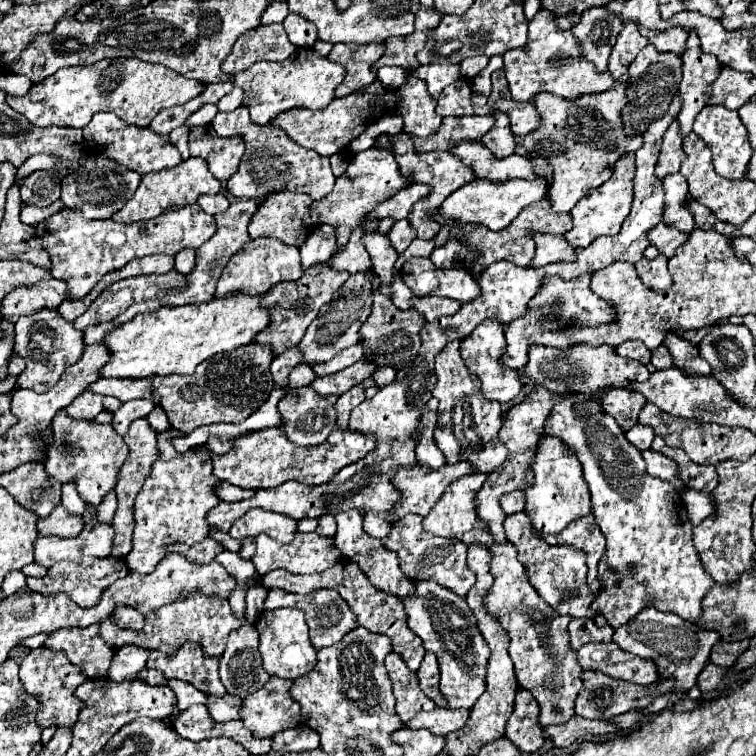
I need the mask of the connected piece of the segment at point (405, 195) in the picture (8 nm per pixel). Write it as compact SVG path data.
M415 183L413 187L407 187L403 191L399 191L395 197L387 199L383 205L375 207L375 211L371 211L371 215L367 215L369 219L405 219L411 213L411 205L415 205L419 199L427 197L431 193L431 189L427 185L419 185Z

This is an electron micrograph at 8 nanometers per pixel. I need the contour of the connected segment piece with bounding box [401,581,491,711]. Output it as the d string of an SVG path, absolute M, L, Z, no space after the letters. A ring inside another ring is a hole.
M417 581L415 595L401 599L409 617L409 629L423 639L423 647L437 655L441 667L441 695L447 699L447 709L467 709L485 691L485 673L489 647L477 629L477 619L465 597L441 587L435 581Z

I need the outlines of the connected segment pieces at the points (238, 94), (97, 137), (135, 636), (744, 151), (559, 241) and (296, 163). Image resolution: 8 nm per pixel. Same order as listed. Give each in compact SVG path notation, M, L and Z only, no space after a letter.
M233 87L231 93L227 93L227 95L217 103L217 107L219 107L219 111L233 111L233 109L241 107L241 103L243 103L243 89Z
M95 113L93 119L91 119L91 123L87 127L83 127L83 137L85 137L87 147L95 155L113 157L117 163L125 165L131 171L137 171L139 175L171 169L171 167L177 167L181 163L181 153L169 141L169 137L157 135L151 129L127 125L125 121L121 121L113 113Z
M191 593L185 599L179 599L175 603L163 605L155 611L155 617L145 617L145 619L155 619L151 623L145 623L143 631L125 631L115 627L115 623L107 617L103 619L101 625L101 637L103 641L113 647L119 649L123 645L139 645L143 649L157 649L161 653L173 653L179 645L183 643L199 643L203 653L207 657L219 657L225 651L225 643L231 631L239 629L239 617L235 617L235 613L231 611L229 603L225 599L219 597L207 597L203 593Z
M707 105L703 107L703 111L697 115L693 131L709 145L709 149L713 151L713 165L715 171L719 171L721 177L725 179L739 179L745 177L747 173L747 163L753 155L753 149L749 145L747 139L747 129L743 127L737 111L731 111L727 107L721 105Z
M533 233L531 235L537 251L535 257L531 259L529 267L541 267L557 261L575 261L575 249L563 239L563 235L547 235L547 233Z
M255 125L255 141L249 143L249 159L241 161L239 171L227 181L227 189L235 197L257 201L279 191L299 191L309 195L313 201L319 201L331 193L333 183L335 175L327 157L299 147L277 127Z

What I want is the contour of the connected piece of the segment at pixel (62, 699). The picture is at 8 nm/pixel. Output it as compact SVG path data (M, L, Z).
M45 647L29 651L21 661L19 679L25 687L25 691L29 691L29 695L35 695L39 699L37 723L41 729L47 729L51 725L53 727L73 727L75 725L75 719L77 719L79 711L83 709L83 703L73 693L81 683L87 681L87 677L79 671L79 667L75 667L67 659L67 655L63 655L63 651L53 653Z

